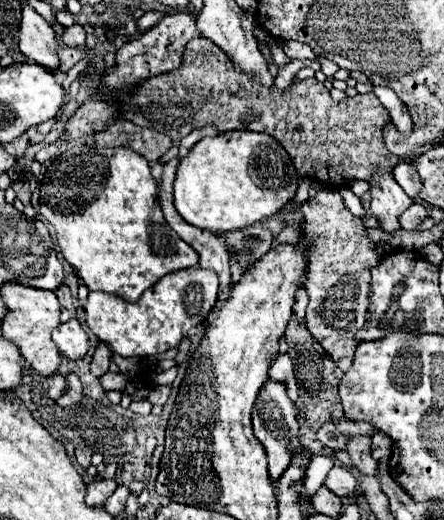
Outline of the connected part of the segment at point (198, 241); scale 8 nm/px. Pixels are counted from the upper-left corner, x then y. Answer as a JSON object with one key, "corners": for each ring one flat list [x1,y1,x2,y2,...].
{"corners":[[172,159,166,163,166,171,162,175,162,193,160,193,160,205,164,211,166,221,170,223,170,227,188,243,194,247,194,251,200,255,200,267,212,269,218,273,220,279,220,291,218,291,218,299,224,301,230,293,230,257,226,251,226,245,210,231,198,229,190,223,186,223,178,211,172,205,172,181,176,175,176,167,178,167,178,159]]}

